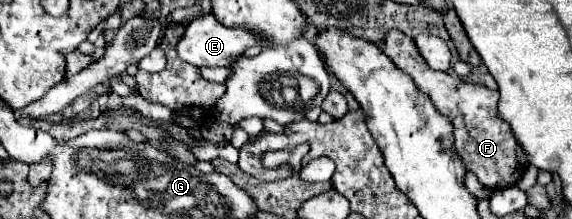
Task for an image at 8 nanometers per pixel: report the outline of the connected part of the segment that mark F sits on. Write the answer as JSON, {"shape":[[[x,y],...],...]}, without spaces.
{"shape":[[[391,31],[385,37],[383,51],[401,71],[413,77],[415,85],[425,95],[431,97],[437,111],[451,119],[451,123],[455,125],[453,127],[455,129],[455,151],[463,159],[465,167],[479,177],[483,187],[491,191],[499,191],[499,189],[515,185],[523,177],[529,161],[527,161],[525,151],[513,137],[511,127],[497,117],[499,91],[491,91],[477,83],[465,83],[463,79],[451,77],[449,73],[443,73],[443,71],[433,71],[425,63],[425,59],[421,59],[421,53],[417,51],[417,45],[413,43],[413,39],[409,39],[401,31]]]}

